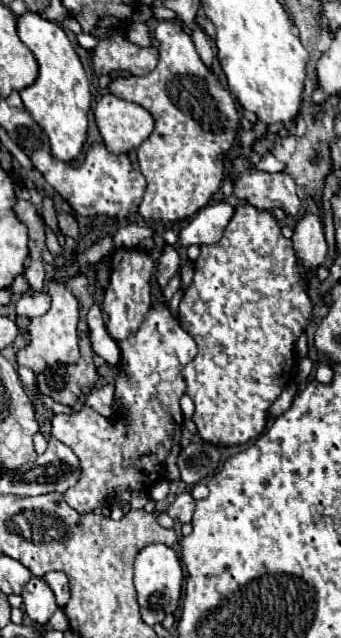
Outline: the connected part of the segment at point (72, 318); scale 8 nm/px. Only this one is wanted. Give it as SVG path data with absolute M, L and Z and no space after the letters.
M50 283L50 297L52 297L52 307L46 315L34 317L30 321L30 343L28 347L20 349L16 353L18 365L30 367L34 373L42 373L46 367L56 365L56 363L76 363L80 353L78 353L78 299L62 285L62 283Z

